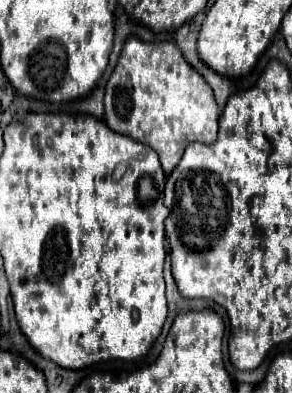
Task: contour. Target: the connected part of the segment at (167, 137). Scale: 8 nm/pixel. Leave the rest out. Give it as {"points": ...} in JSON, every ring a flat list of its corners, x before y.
{"points":[[129,38,121,52,105,86,105,122,111,130,151,146,159,154,165,174,171,174,189,144,213,144,217,140,219,108,213,90,171,42,149,44]]}

